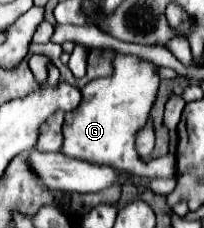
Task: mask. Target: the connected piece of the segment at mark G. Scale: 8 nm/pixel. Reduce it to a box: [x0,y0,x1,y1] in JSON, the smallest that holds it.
[61,55,177,177]

